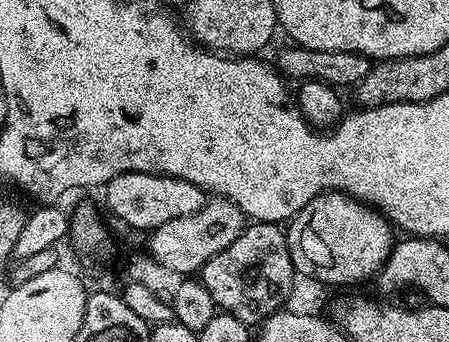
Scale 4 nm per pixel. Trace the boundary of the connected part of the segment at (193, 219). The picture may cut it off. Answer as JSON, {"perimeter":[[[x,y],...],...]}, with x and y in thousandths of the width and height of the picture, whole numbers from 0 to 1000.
{"perimeter":[[[490,579],[459,582],[457,599],[434,626],[408,626],[408,637],[381,637],[363,661],[330,681],[327,737],[336,760],[363,781],[367,792],[399,792],[410,801],[445,798],[448,784],[472,749],[488,743],[523,696],[532,696],[539,667],[548,664],[550,637],[510,585]]]}

